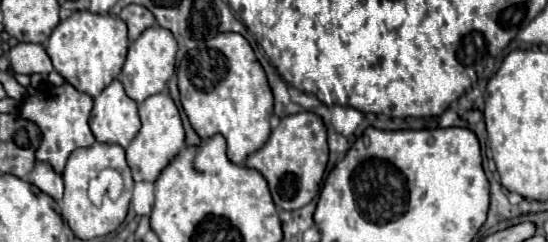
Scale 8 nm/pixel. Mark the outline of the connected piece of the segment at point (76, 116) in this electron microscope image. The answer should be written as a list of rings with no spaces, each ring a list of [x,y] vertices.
[[[63,83],[63,85],[43,85],[37,89],[35,95],[25,97],[21,103],[21,117],[23,119],[33,119],[37,127],[41,129],[41,147],[37,149],[37,161],[49,163],[53,171],[59,175],[65,169],[65,163],[69,155],[77,147],[91,147],[95,143],[93,133],[89,129],[89,115],[93,109],[93,99],[85,93],[79,93],[73,85]]]

